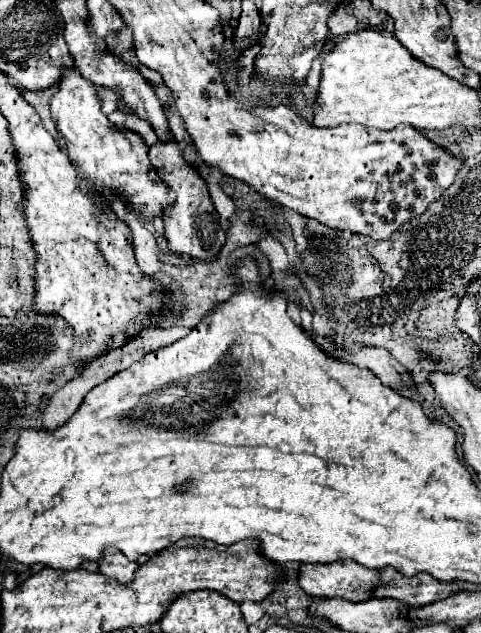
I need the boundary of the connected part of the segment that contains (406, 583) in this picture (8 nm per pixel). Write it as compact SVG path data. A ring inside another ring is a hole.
M380 569L380 583L374 589L374 597L378 599L396 599L410 607L422 607L450 595L458 593L456 583L440 583L428 573L418 573L414 577L402 577L394 573L394 569Z

